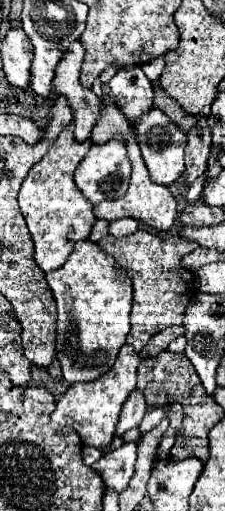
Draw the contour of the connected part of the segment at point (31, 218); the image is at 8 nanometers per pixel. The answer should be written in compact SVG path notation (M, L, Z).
M65 128L49 146L47 154L27 172L21 184L19 206L35 244L37 266L43 272L51 272L63 266L75 242L85 240L95 224L93 204L89 204L89 200L79 192L73 182L73 172L91 148L91 144L91 138L87 138L85 142L77 142L71 128Z

